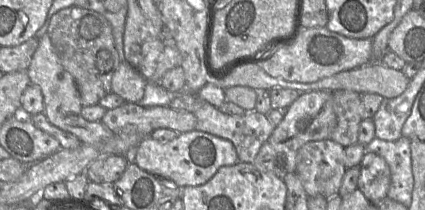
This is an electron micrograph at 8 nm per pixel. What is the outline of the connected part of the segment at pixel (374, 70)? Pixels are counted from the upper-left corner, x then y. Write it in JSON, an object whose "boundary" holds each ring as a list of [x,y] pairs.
{"boundary":[[[374,62],[313,83],[291,82],[291,87],[298,92],[350,90],[361,95],[378,94],[392,99],[407,89],[409,81],[402,71]]]}

